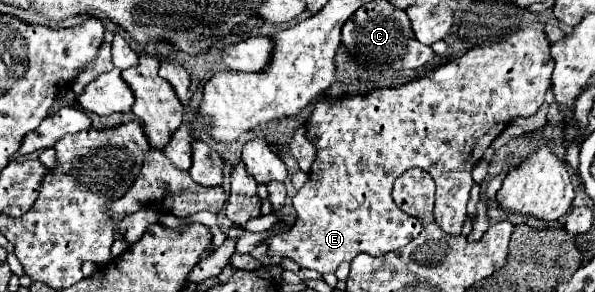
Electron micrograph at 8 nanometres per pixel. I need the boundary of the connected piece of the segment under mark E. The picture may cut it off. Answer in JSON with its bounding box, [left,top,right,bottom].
[267,21,553,275]

